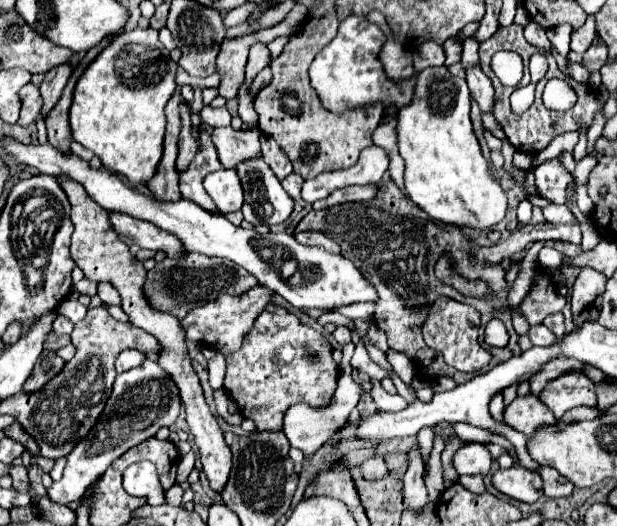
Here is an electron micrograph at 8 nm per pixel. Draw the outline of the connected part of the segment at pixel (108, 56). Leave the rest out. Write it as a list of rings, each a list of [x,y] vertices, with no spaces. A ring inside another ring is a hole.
[[[136,28],[116,36],[86,68],[74,88],[74,100],[70,108],[70,126],[74,140],[92,150],[102,160],[102,168],[124,176],[134,186],[148,184],[156,174],[158,162],[162,158],[166,128],[164,106],[176,88],[176,68],[178,66],[170,58],[170,52],[164,48],[164,44],[160,44],[158,32],[154,28]]]

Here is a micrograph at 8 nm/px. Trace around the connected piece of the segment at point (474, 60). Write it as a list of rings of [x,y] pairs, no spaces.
[[[466,40],[464,42],[464,52],[462,52],[462,66],[476,66],[478,64],[478,42],[476,40]]]

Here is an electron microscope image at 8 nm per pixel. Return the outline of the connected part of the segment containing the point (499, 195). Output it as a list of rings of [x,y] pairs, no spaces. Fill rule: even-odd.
[[[428,66],[414,76],[414,94],[410,104],[398,110],[398,148],[400,156],[406,162],[404,182],[408,198],[418,204],[432,220],[456,224],[456,226],[472,226],[490,230],[494,228],[506,214],[506,194],[502,192],[498,180],[492,176],[486,158],[480,152],[480,144],[474,136],[470,122],[470,90],[466,80],[456,78],[442,66]]]

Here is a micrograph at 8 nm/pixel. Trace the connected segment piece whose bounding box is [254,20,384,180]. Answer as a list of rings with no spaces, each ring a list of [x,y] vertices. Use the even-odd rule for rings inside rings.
[[[306,20],[302,28],[290,36],[282,54],[272,60],[272,82],[254,98],[254,108],[260,118],[258,128],[278,142],[290,158],[294,172],[304,180],[316,178],[322,172],[352,168],[360,152],[374,144],[372,132],[384,112],[384,104],[370,104],[336,114],[322,106],[316,90],[310,86],[308,68],[316,52],[336,36],[336,22],[338,20]]]

